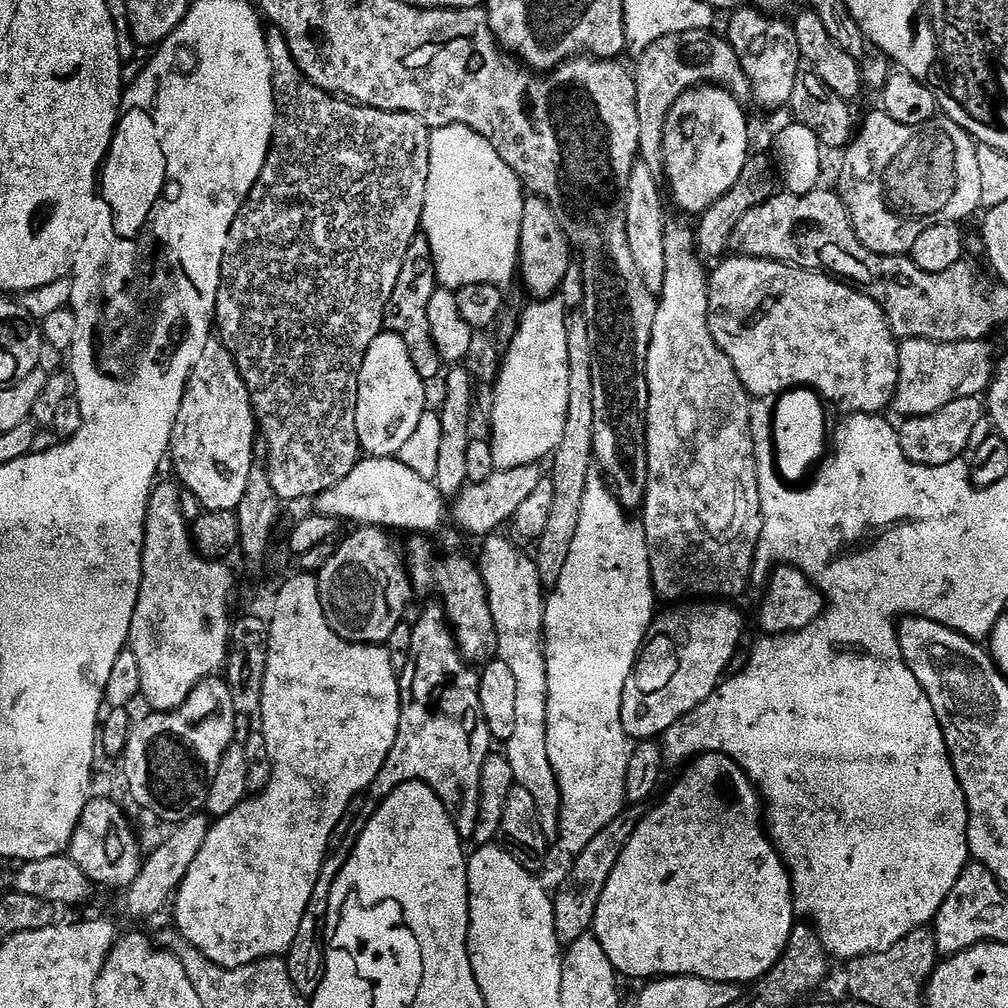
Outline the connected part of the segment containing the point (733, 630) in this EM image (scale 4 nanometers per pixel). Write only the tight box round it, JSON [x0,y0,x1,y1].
[622,598,744,741]

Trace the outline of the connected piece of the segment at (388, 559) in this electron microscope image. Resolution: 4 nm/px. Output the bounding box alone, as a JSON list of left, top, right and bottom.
[318,526,414,645]

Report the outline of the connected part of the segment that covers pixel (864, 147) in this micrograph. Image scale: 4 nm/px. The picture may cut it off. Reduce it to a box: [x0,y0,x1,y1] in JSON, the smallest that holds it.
[838,110,982,256]

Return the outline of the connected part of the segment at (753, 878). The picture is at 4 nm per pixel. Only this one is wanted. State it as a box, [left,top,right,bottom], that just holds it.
[592,751,794,986]

